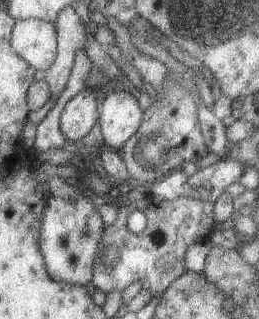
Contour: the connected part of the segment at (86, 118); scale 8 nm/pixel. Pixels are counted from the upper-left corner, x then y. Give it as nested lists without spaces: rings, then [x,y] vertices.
[[[87,87],[67,103],[60,120],[60,131],[67,142],[85,140],[89,135],[99,117],[97,100],[96,91]]]

